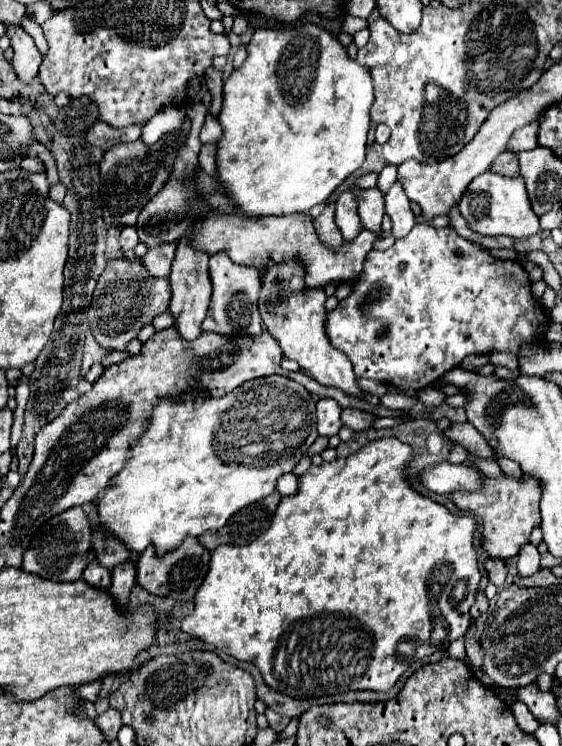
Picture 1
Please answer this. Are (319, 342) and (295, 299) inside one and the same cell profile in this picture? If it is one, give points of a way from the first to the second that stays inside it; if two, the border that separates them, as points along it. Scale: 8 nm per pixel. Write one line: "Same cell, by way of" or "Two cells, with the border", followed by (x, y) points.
Same cell, by way of (299, 325)

